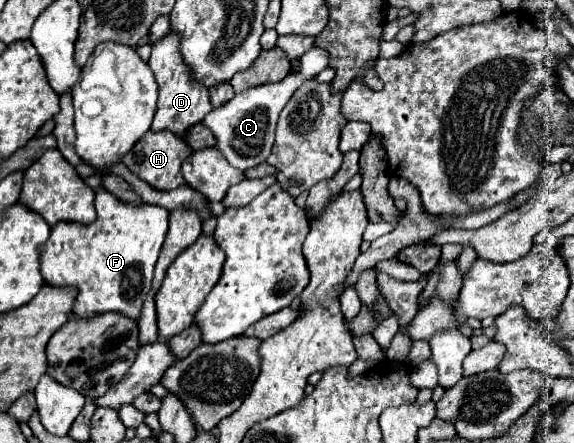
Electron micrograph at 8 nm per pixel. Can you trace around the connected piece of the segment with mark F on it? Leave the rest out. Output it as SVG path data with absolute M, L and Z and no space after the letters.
M105 187L95 191L95 209L97 219L89 225L59 221L51 227L51 235L39 251L41 275L49 285L79 289L73 307L79 317L119 311L139 319L143 299L151 289L153 267L169 229L169 211L149 203L125 203Z

